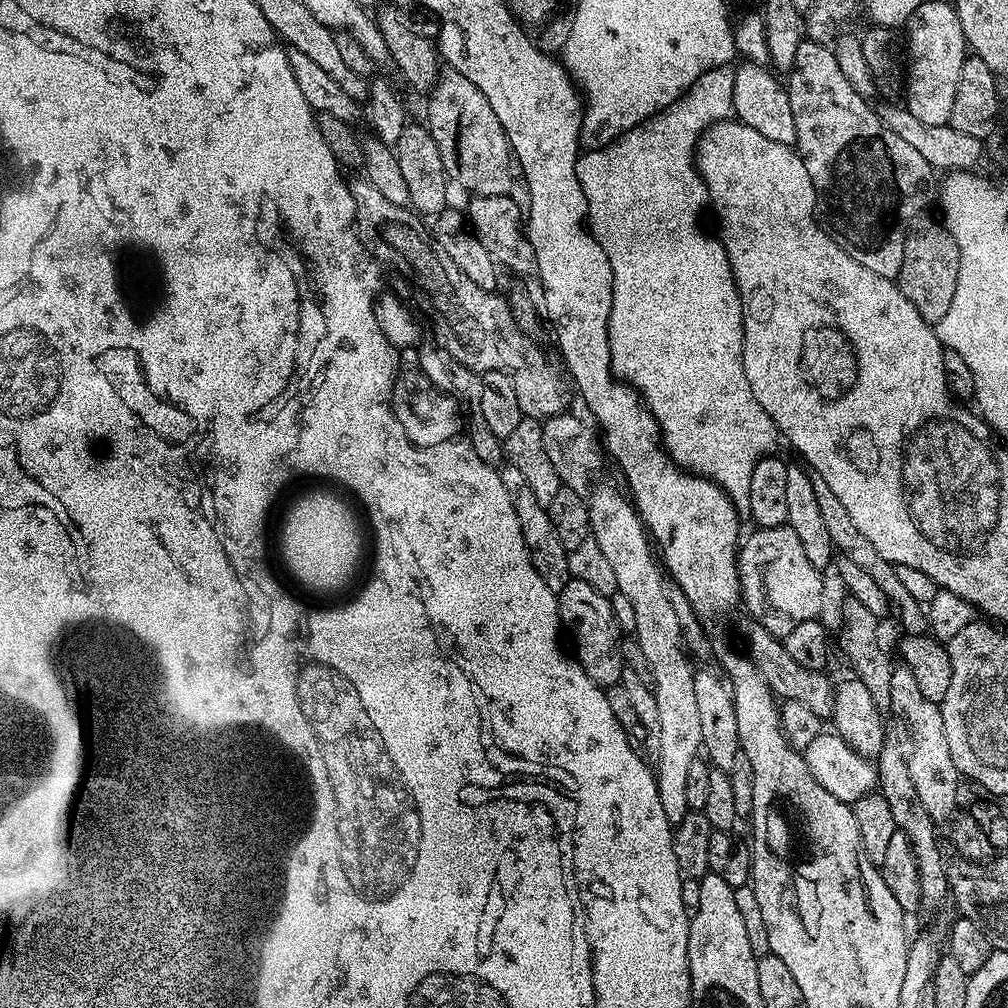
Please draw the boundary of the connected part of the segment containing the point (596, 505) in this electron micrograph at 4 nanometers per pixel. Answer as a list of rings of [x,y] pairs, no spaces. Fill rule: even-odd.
[[[599,484],[586,496],[592,527],[591,539],[598,542],[602,554],[610,562],[614,575],[618,578],[618,592],[626,594],[627,600],[634,606],[634,638],[638,646],[642,646],[648,672],[652,676],[650,688],[655,692],[658,702],[658,730],[654,733],[654,775],[658,798],[662,798],[662,810],[666,818],[675,826],[682,822],[682,818],[686,818],[690,810],[686,802],[686,773],[690,770],[690,762],[697,760],[702,752],[702,729],[694,695],[694,674],[697,669],[691,664],[693,661],[680,639],[674,606],[670,606],[670,598],[666,598],[665,575],[657,557],[656,560],[652,557],[652,548],[648,545],[650,533],[645,528],[640,513],[623,491],[620,493],[608,484]]]

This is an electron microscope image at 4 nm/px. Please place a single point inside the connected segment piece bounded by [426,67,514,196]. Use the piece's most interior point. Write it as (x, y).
(484, 163)

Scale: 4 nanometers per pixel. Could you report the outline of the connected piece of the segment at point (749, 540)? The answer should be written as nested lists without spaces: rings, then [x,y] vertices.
[[[790,527],[782,528],[765,528],[763,530],[752,530],[752,533],[743,537],[742,543],[738,548],[738,559],[736,562],[736,569],[740,571],[740,595],[742,597],[743,607],[748,607],[748,612],[761,623],[762,626],[770,632],[770,634],[779,638],[784,637],[786,634],[790,634],[790,630],[794,630],[794,626],[799,626],[801,622],[807,620],[817,619],[821,615],[820,611],[824,608],[824,580],[822,577],[821,569],[810,566],[810,562],[806,559],[806,554],[802,550],[802,542],[798,542],[798,534],[794,534],[794,530]]]

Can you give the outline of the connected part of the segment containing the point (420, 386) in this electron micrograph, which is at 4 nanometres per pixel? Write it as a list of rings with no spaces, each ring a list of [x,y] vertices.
[[[401,365],[392,384],[392,412],[406,433],[406,438],[421,450],[455,439],[463,429],[464,415],[451,393],[446,393],[426,380],[419,367]]]

